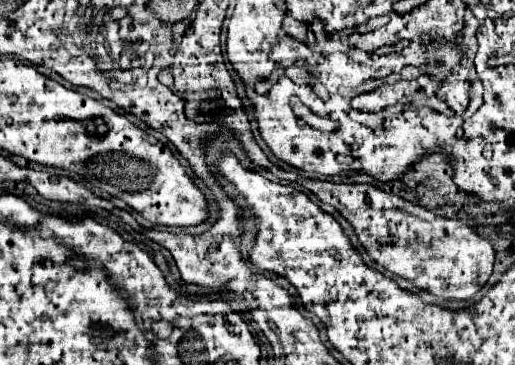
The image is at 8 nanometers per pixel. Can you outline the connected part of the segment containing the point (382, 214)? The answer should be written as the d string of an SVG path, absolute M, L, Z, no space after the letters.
M238 137L250 159L270 169L280 179L312 187L310 191L324 203L330 203L342 213L354 227L360 243L366 247L370 257L390 269L392 273L412 279L416 287L428 289L430 293L444 299L470 299L488 281L494 265L494 247L488 239L478 235L474 229L458 219L446 219L430 213L428 209L410 203L398 195L386 193L370 183L332 183L320 179L304 179L298 173L284 171L274 165L252 137Z

